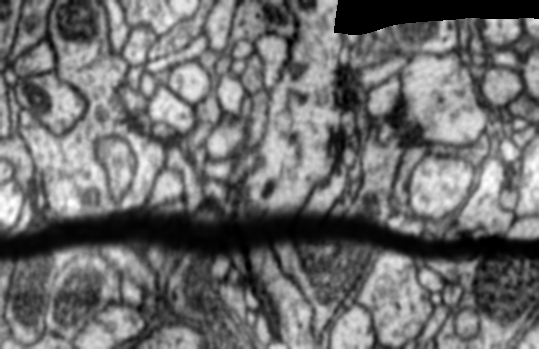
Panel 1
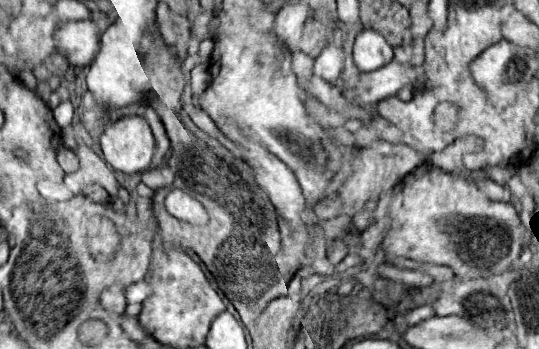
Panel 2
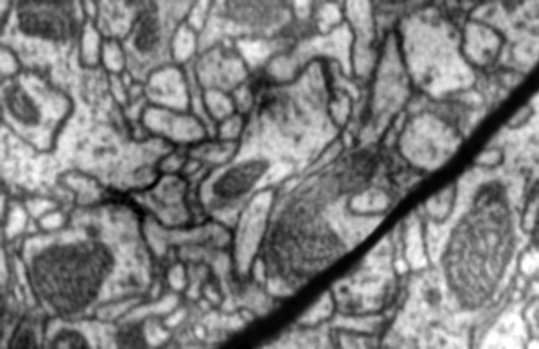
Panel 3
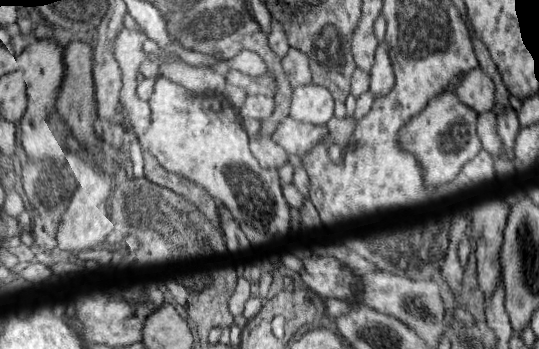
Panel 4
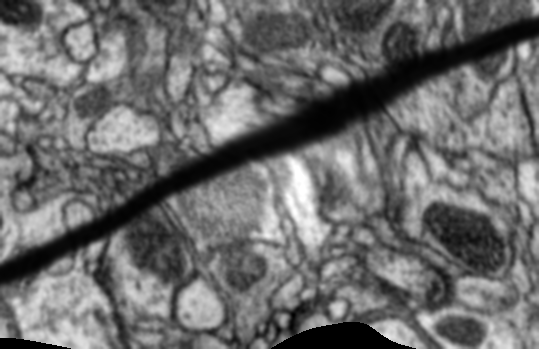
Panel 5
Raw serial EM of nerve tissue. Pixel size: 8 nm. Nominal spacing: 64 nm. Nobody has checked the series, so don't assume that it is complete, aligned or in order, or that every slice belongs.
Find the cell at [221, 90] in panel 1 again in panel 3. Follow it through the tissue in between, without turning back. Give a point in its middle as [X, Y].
[218, 105]

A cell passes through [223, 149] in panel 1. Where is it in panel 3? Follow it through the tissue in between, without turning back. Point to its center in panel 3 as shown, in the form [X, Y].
[229, 130]

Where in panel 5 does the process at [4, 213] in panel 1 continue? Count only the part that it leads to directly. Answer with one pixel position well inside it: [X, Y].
[536, 184]

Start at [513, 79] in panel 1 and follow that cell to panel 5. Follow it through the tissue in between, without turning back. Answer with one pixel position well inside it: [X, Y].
[81, 42]

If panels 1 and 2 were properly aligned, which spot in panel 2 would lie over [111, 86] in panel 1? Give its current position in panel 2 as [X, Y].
[446, 52]

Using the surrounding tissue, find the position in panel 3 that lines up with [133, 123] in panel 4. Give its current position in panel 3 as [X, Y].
[346, 110]

